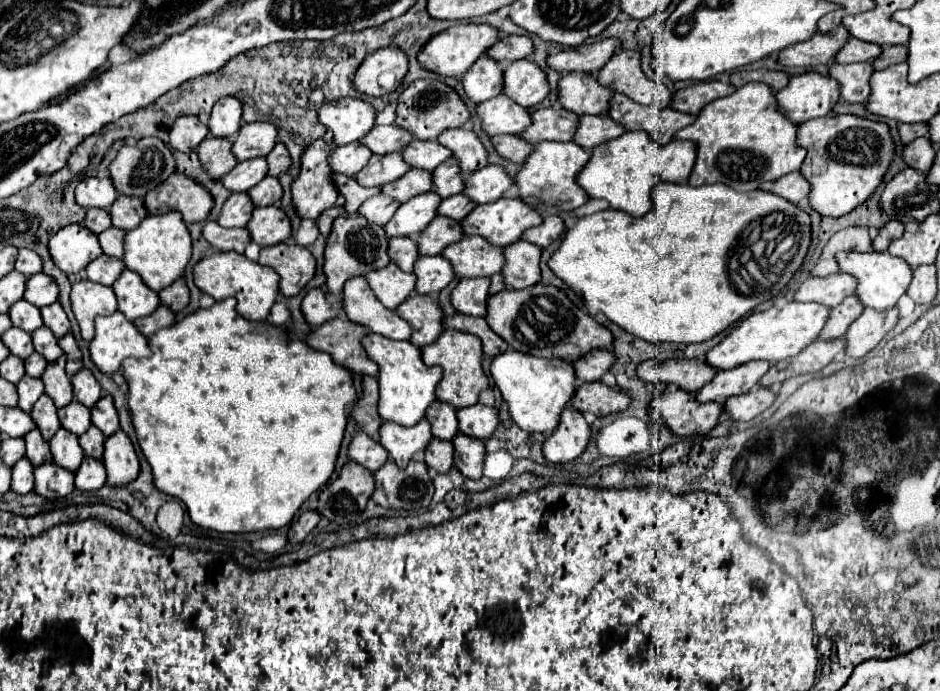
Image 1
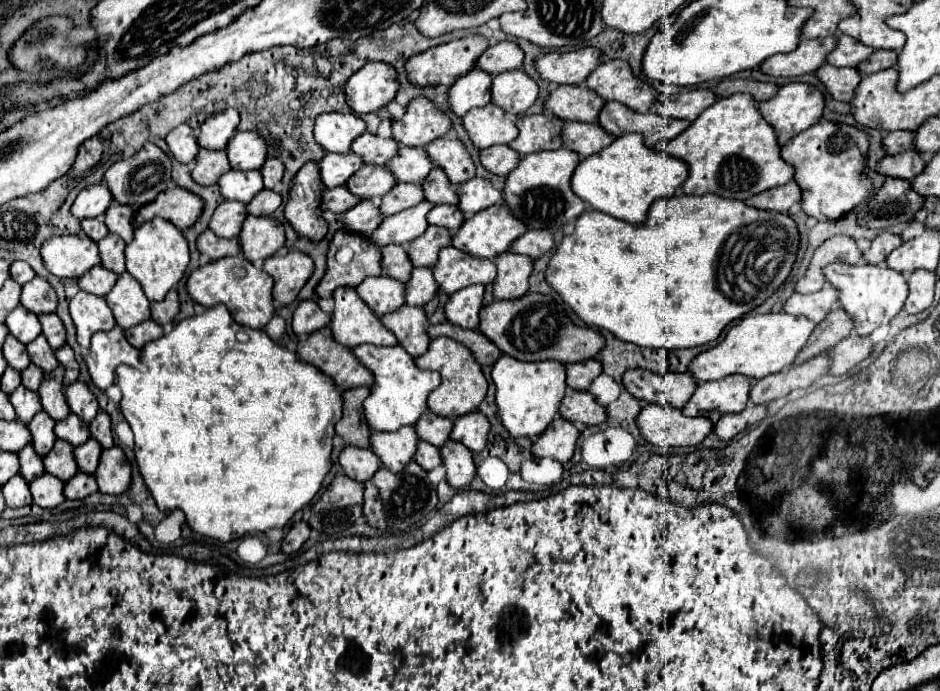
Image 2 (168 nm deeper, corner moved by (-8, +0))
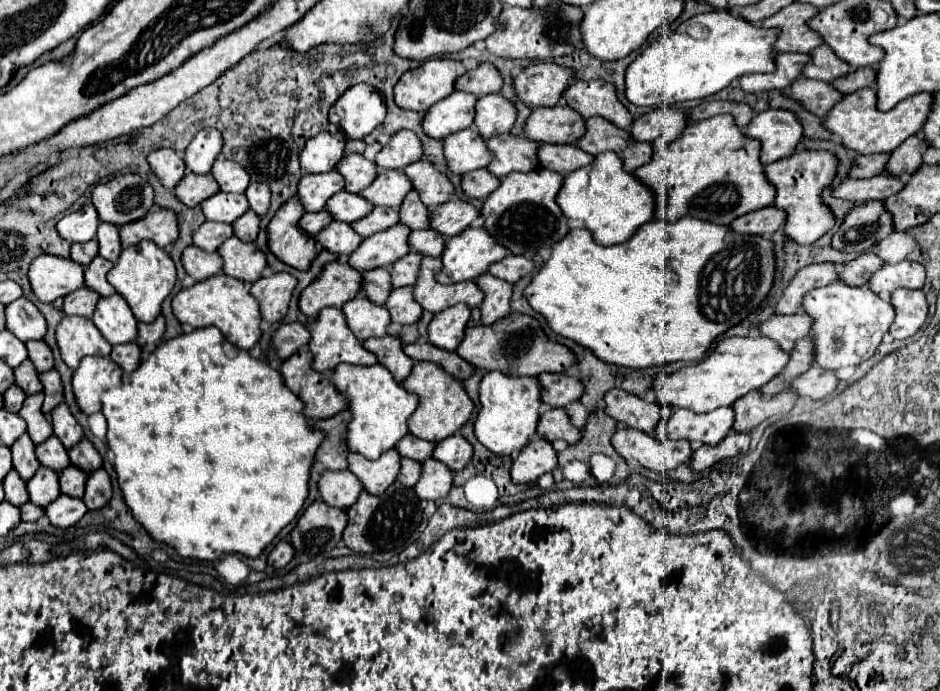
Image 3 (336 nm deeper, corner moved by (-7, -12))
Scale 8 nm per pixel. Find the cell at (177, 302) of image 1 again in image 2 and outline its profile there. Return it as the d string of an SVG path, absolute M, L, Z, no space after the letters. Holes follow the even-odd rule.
M171 290L165 300L151 304L151 318L163 326L169 326L179 310L181 310L181 304L179 304L177 290Z

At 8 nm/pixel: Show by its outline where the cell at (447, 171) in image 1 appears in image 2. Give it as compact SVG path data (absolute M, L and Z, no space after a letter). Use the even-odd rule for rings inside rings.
M433 168L429 176L423 180L423 190L425 190L425 200L433 204L457 204L459 194L451 182L447 182L447 174L443 170Z

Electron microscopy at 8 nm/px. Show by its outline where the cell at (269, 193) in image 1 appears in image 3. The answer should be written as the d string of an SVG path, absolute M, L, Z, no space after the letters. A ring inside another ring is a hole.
M248 210L246 214L242 214L242 218L232 222L234 236L238 236L242 242L254 242L256 234L258 234L258 222L260 222L260 216L256 216L252 210Z

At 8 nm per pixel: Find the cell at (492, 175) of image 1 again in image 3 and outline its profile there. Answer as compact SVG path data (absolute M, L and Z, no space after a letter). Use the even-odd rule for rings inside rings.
M450 200L430 212L430 228L444 238L450 238L468 228L468 224L478 216L480 214L472 204L462 200Z

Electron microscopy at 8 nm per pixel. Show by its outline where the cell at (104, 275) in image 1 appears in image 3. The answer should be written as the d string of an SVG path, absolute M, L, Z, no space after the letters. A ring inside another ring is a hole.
M78 288L78 290L74 290L74 292L70 292L70 294L66 296L62 310L64 310L66 316L90 318L98 300L100 300L98 294L86 290L86 288Z

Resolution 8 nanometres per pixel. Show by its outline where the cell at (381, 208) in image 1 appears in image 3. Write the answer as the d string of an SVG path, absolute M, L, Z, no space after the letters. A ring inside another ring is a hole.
M330 222L330 226L326 226L324 230L320 230L314 236L314 242L318 246L322 246L324 250L334 252L340 258L348 258L360 246L362 238L358 238L358 234L354 234L350 224Z

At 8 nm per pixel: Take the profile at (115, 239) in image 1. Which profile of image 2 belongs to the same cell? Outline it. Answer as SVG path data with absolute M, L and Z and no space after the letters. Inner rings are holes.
M109 234L107 238L99 240L99 254L101 254L101 264L117 274L125 272L125 262L123 262L123 250L125 250L125 242L123 238Z

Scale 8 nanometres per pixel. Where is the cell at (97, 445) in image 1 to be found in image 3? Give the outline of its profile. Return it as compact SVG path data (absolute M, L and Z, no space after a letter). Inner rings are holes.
M68 466L60 472L60 492L72 498L82 498L86 478L88 476L82 470L78 470L76 466Z

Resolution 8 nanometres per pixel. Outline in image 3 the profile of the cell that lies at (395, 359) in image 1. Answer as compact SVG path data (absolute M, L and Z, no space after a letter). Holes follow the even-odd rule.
M340 364L334 368L330 382L348 402L348 412L352 420L348 422L346 446L350 452L362 454L364 458L376 460L382 452L394 448L394 444L408 434L406 420L418 406L418 398L406 392L384 366L350 366Z

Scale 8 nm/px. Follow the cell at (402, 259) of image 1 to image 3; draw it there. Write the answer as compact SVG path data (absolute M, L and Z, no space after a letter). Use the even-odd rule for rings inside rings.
M374 268L368 272L362 272L362 290L364 296L370 298L374 304L384 304L390 294L390 274L386 268Z

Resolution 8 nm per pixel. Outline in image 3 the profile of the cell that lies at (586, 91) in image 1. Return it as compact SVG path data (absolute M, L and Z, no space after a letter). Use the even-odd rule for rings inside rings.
M570 106L534 108L524 122L524 136L540 144L574 144L584 130L582 116Z

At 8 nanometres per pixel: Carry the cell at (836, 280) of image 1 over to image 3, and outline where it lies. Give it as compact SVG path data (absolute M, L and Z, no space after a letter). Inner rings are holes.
M804 312L792 314L792 316L770 316L758 326L758 332L782 346L782 350L792 350L794 342L804 338L810 330L812 318L808 318Z

